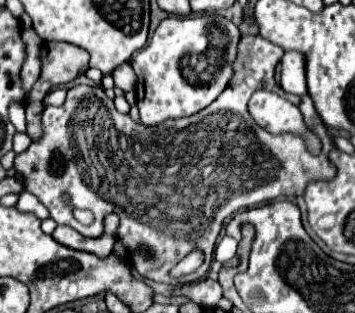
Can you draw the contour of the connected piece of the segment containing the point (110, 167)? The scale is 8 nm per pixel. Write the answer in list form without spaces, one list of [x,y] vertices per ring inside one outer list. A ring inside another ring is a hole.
[[[258,35],[242,37],[238,45],[238,61],[234,63],[234,77],[230,79],[230,85],[226,87],[222,97],[218,97],[214,105],[208,105],[194,117],[166,121],[166,125],[158,125],[158,129],[146,129],[144,125],[134,123],[130,115],[118,113],[114,101],[108,99],[100,87],[84,83],[74,85],[72,89],[68,89],[68,97],[62,107],[44,109],[42,137],[32,141],[32,145],[24,153],[16,155],[16,177],[22,181],[26,191],[30,191],[42,201],[42,205],[50,211],[50,217],[58,225],[70,225],[84,237],[100,237],[104,215],[116,213],[120,217],[118,239],[130,251],[136,251],[140,243],[146,243],[154,251],[154,259],[148,259],[140,253],[132,255],[132,265],[136,271],[150,271],[144,277],[168,285],[194,283],[208,271],[210,257],[226,217],[234,215],[242,207],[252,207],[276,197],[304,195],[310,181],[328,181],[336,175],[336,167],[328,159],[328,153],[334,149],[334,139],[322,123],[320,115],[316,113],[308,93],[298,95],[296,105],[300,107],[306,125],[310,125],[310,129],[314,129],[314,133],[318,133],[322,139],[324,147],[320,155],[310,155],[300,137],[266,133],[248,113],[248,101],[254,91],[282,91],[274,81],[274,67],[282,59],[282,55],[284,51],[268,39],[262,39]],[[64,191],[70,193],[70,205],[62,201]],[[74,209],[90,209],[94,213],[94,223],[82,225],[74,217]],[[192,249],[204,251],[204,263],[192,275],[170,279],[168,271],[172,269],[172,265],[176,265]]]

